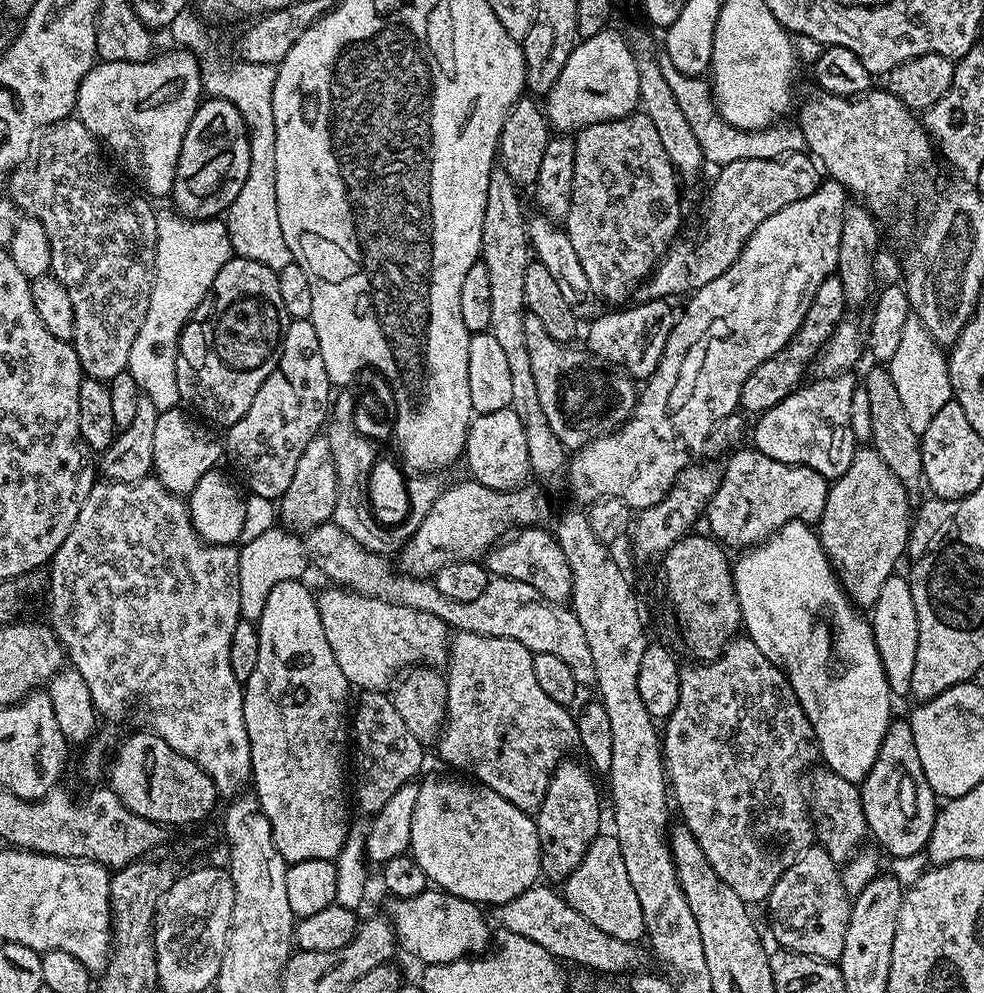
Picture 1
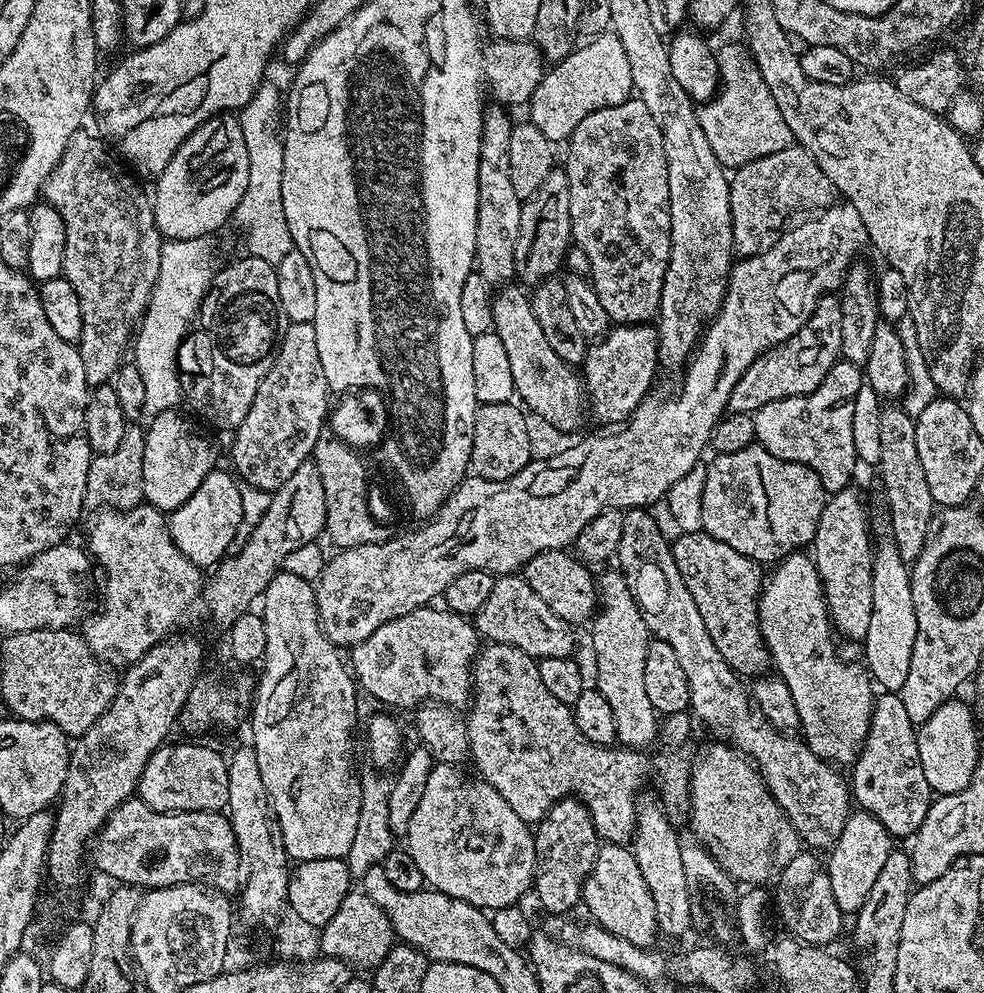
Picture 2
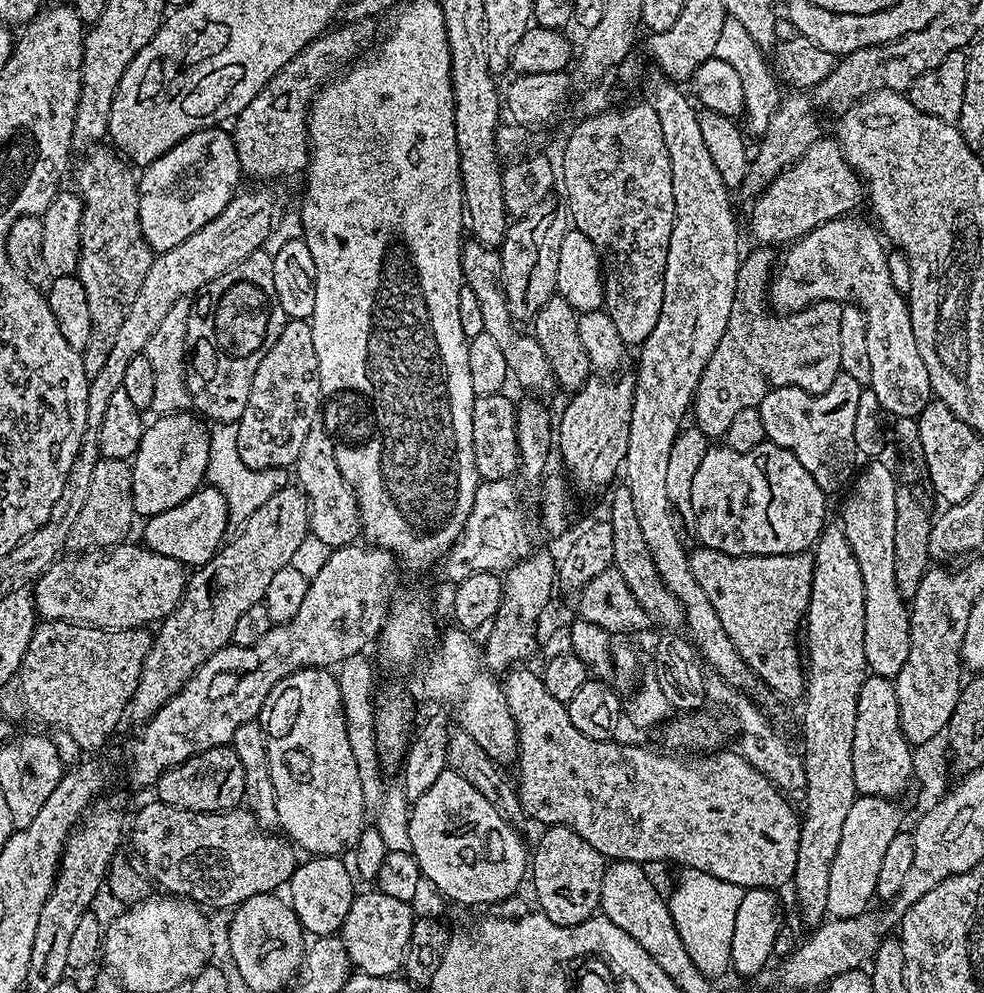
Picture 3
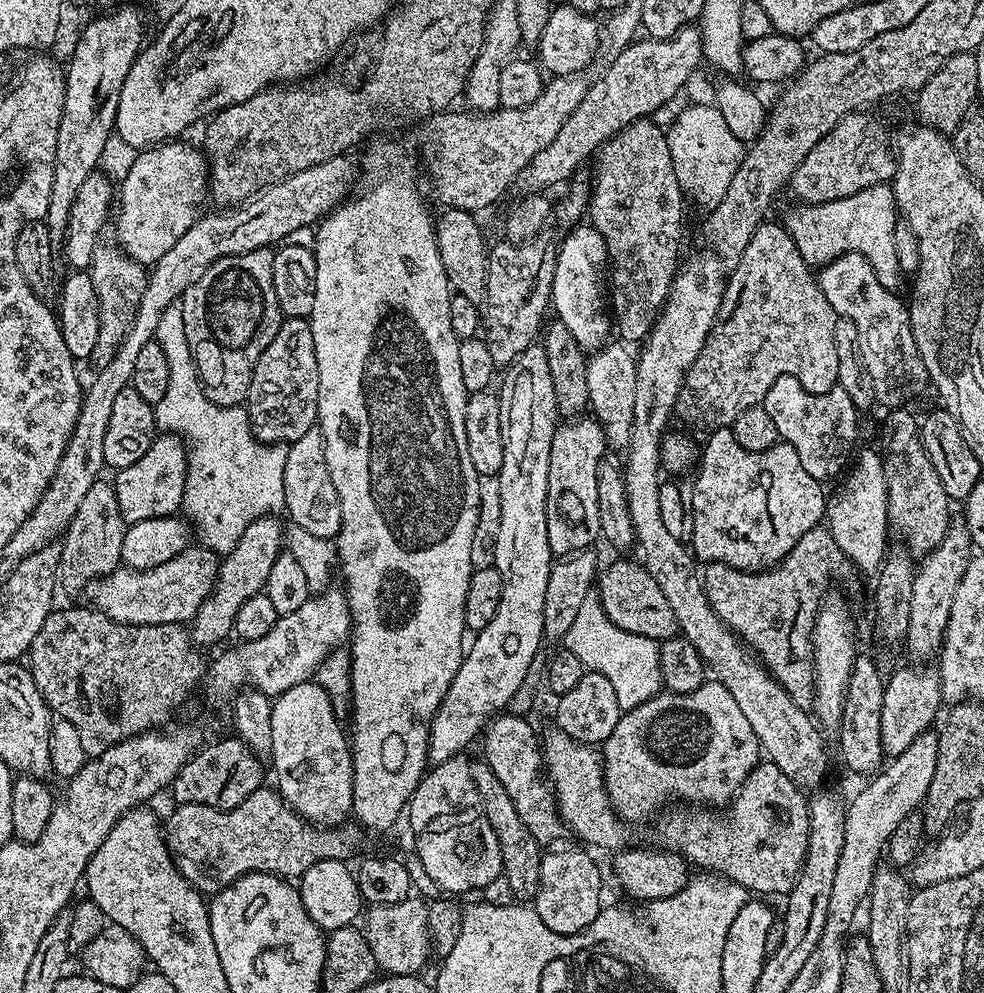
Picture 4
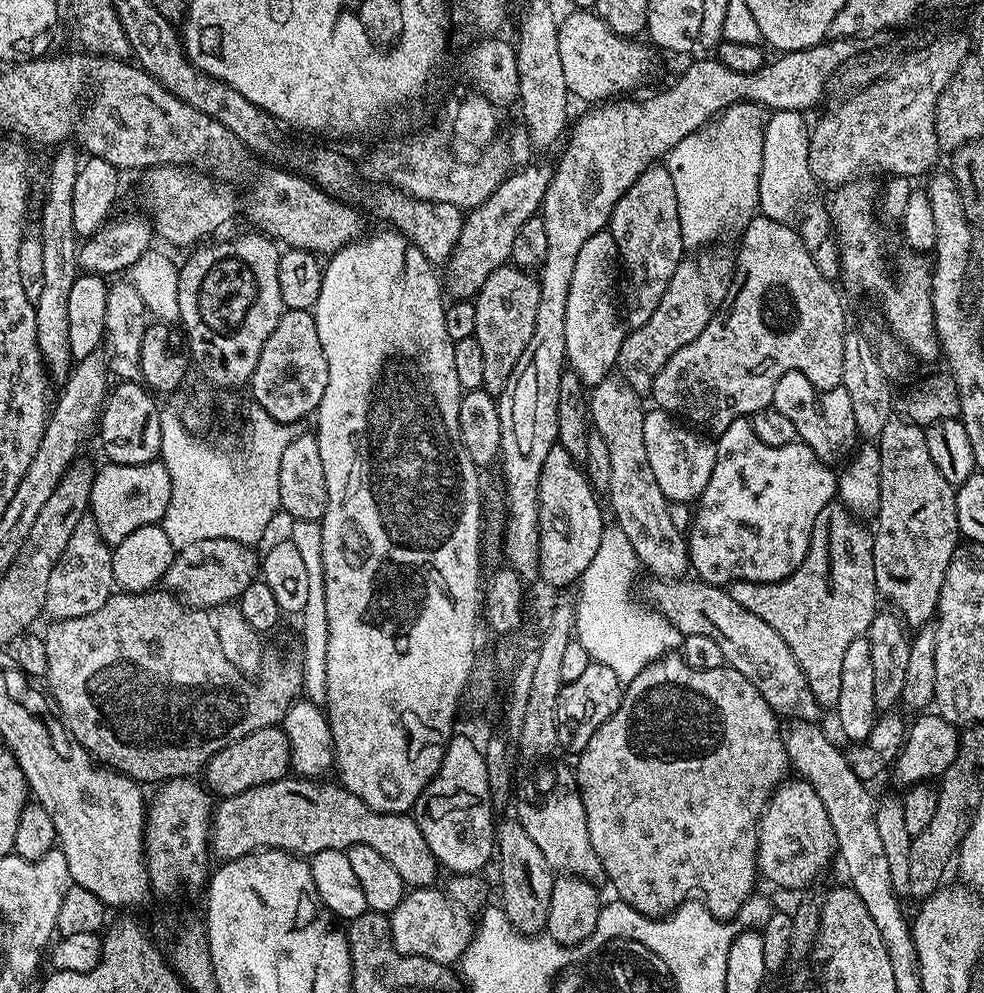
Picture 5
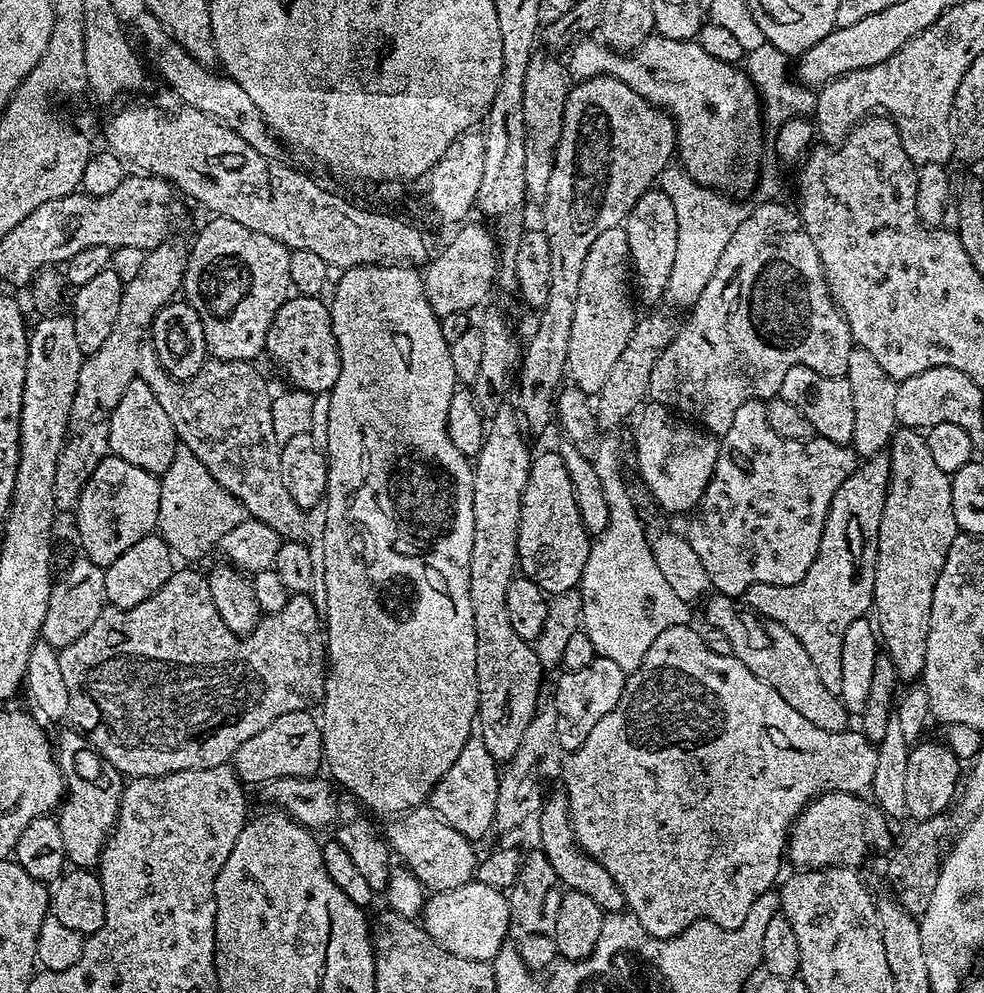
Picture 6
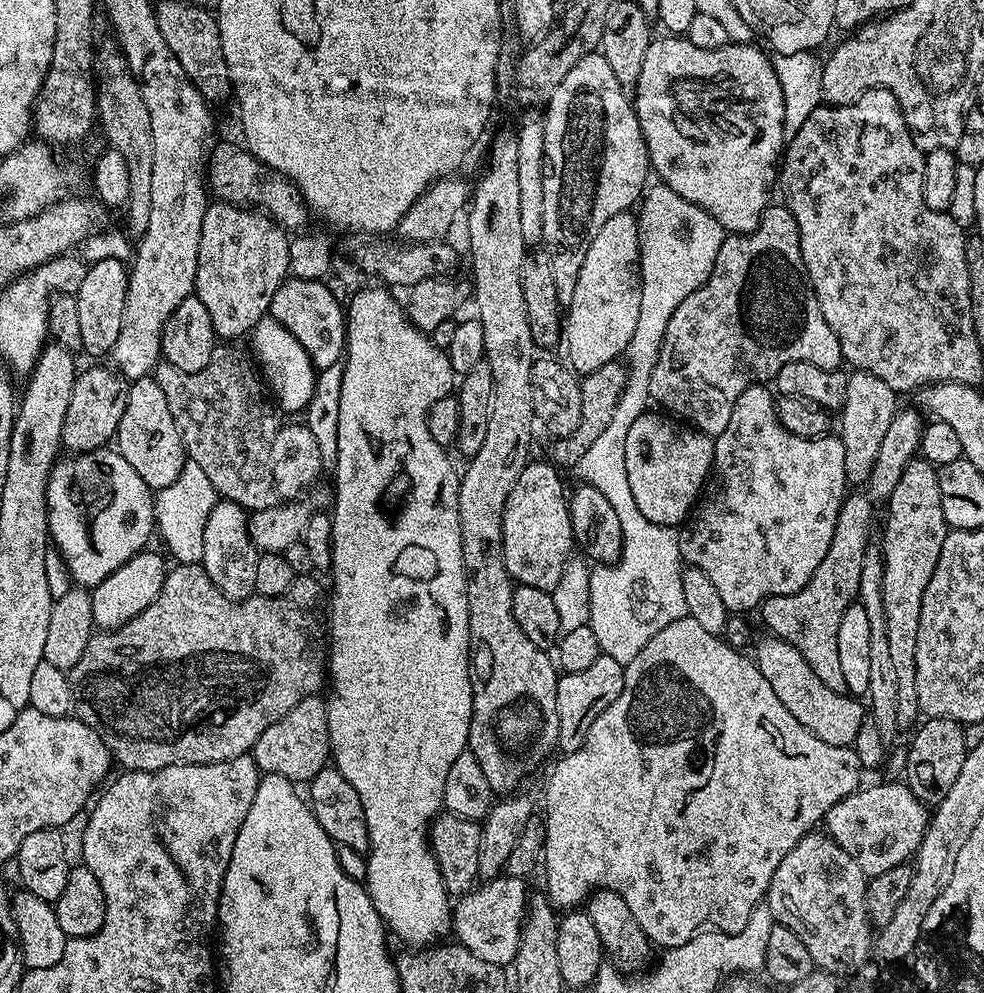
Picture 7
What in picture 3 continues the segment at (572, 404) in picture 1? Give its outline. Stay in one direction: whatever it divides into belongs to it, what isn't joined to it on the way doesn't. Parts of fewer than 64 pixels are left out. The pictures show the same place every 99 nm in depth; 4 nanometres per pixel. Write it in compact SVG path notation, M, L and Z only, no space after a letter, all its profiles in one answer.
M475 238L469 239L467 243L463 245L460 249L460 261L462 262L462 274L464 275L464 287L469 288L470 290L474 290L474 295L478 297L478 303L480 303L482 309L482 326L484 327L484 332L486 334L490 334L490 338L494 338L494 342L498 342L498 347L502 349L502 354L506 357L506 366L508 367L508 375L511 377L513 381L517 380L518 383L521 384L522 387L525 388L525 393L528 394L544 394L540 392L548 392L551 388L555 389L557 387L556 379L554 378L554 374L550 370L550 362L546 362L546 354L542 354L542 346L538 346L538 342L536 341L535 336L529 334L527 331L519 332L517 321L513 320L512 315L510 314L510 310L506 306L506 294L504 293L504 288L500 285L500 275L502 274L502 262L500 261L500 254L497 249L488 248L484 244L480 244Z

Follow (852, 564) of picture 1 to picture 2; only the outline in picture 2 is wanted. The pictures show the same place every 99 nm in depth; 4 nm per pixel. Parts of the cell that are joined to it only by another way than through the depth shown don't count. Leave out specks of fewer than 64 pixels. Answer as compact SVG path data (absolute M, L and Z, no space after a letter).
M855 487L831 493L824 501L822 518L810 545L810 555L820 575L824 601L833 629L848 640L864 642L873 613L873 551L874 539L868 533L868 512Z

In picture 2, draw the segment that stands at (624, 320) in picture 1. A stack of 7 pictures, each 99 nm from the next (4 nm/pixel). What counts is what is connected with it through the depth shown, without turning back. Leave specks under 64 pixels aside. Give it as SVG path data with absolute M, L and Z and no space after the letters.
M651 323L646 324L618 324L612 327L609 327L608 331L604 333L603 336L599 337L589 347L588 353L586 354L586 358L584 359L584 363L582 365L582 383L584 385L584 390L586 393L586 404L590 409L590 416L592 416L596 420L609 420L609 425L619 426L624 423L625 420L628 419L629 416L632 415L633 412L636 411L636 407L641 404L644 400L649 399L650 393L648 392L652 388L652 379L655 378L656 372L658 373L658 361L656 359L656 355L658 354L658 346L660 345L659 339L656 334L655 327Z

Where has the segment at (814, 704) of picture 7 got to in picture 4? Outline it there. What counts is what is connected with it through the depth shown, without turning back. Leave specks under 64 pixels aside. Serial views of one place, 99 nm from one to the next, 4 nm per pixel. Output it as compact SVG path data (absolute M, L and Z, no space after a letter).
M616 560L605 572L603 569L598 578L598 599L610 622L630 634L645 636L657 642L677 635L678 625L674 610L666 594L658 588L658 582L644 569L643 563Z

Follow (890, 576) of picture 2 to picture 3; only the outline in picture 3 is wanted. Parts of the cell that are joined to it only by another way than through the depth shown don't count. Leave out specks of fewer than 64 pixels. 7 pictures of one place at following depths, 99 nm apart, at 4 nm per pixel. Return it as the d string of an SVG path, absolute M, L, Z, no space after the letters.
M874 458L867 461L861 471L853 477L851 484L847 487L848 492L840 514L840 525L846 534L847 542L858 559L859 570L862 575L862 584L865 589L865 641L866 658L869 671L876 676L893 679L900 672L902 665L906 662L909 653L909 622L911 620L910 610L907 603L898 594L897 583L894 582L895 567L895 499L900 487L893 472L884 464L885 461Z

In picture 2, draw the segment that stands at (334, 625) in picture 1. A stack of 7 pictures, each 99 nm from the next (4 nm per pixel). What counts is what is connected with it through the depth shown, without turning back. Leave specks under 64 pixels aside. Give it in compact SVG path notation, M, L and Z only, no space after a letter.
M425 606L423 608L416 608L410 614L402 614L398 618L394 618L390 622L386 622L382 626L378 626L378 630L374 630L374 634L370 634L370 638L366 638L361 644L355 645L351 649L350 668L354 673L354 680L357 685L374 701L381 705L389 704L392 708L409 708L415 709L417 706L425 702L435 702L437 704L445 704L457 710L464 710L469 707L472 699L472 670L474 661L478 655L478 649L481 647L482 640L476 630L476 625L467 616L460 616L456 612L448 611L447 607L439 606Z

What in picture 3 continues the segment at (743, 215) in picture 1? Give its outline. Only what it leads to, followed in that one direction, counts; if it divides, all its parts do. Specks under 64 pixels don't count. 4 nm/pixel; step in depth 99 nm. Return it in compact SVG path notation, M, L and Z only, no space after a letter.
M832 138L818 139L751 201L752 236L760 246L787 246L826 222L855 213L865 196L865 185L846 162L840 145Z

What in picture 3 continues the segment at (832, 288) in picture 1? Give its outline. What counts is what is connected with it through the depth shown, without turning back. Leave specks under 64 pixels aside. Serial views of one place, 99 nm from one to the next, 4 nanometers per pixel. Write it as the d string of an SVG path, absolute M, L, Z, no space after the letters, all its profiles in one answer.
M768 246L753 247L753 252L743 257L740 261L740 269L736 275L736 297L734 298L734 306L730 310L730 322L726 322L726 330L722 334L722 338L718 342L718 346L714 350L714 354L710 358L710 362L702 370L702 378L696 387L696 394L692 398L692 407L690 409L691 419L696 419L696 424L700 427L700 432L704 436L723 437L724 431L730 426L730 422L735 418L741 410L747 408L759 408L762 398L766 398L766 394L774 388L801 388L807 392L813 392L816 396L822 394L826 390L830 390L830 386L834 382L834 378L841 375L840 359L842 358L842 350L840 348L840 323L842 323L842 307L835 300L820 300L817 304L811 304L809 308L803 308L801 312L789 312L787 314L775 314L771 316L768 313L770 309L770 281L774 275L774 263L772 264L773 249Z

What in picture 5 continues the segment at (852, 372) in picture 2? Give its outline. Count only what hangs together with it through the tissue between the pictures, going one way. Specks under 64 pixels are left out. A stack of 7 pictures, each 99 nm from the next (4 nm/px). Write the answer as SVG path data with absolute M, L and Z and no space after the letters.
M787 372L778 378L774 386L771 407L782 410L794 426L799 443L810 446L819 460L835 465L835 460L843 461L857 447L858 433L854 422L854 410L850 406L850 394L845 388L832 388L821 392L801 372Z

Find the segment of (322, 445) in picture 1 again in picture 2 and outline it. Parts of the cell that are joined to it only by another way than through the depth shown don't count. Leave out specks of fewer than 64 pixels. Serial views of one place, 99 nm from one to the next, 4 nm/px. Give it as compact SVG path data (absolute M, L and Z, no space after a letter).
M306 462L282 482L282 486L270 495L270 506L256 525L247 533L248 541L240 549L224 556L211 569L212 577L202 584L202 604L212 611L212 620L221 624L221 629L229 626L249 611L252 604L263 597L266 586L276 573L284 567L284 559L306 543L319 541L326 523L326 492L322 490L322 478L315 464Z

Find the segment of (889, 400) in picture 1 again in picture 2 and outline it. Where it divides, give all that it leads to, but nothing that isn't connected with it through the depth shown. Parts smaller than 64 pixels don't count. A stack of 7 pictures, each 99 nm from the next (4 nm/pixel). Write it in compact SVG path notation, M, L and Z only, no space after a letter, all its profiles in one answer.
M888 402L880 410L880 449L882 458L878 465L880 480L884 483L884 500L888 503L888 520L892 523L890 539L896 544L898 554L907 562L915 562L926 546L926 530L938 506L930 494L922 461L918 458L916 421L896 402Z

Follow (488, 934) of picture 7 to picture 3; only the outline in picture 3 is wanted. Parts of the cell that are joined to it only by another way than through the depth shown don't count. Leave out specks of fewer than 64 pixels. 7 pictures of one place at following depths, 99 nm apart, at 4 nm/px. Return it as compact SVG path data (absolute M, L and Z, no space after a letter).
M361 891L354 896L338 935L344 940L353 969L371 976L396 976L403 969L404 955L410 942L414 923L413 905L407 900L390 898L390 894L371 891Z

